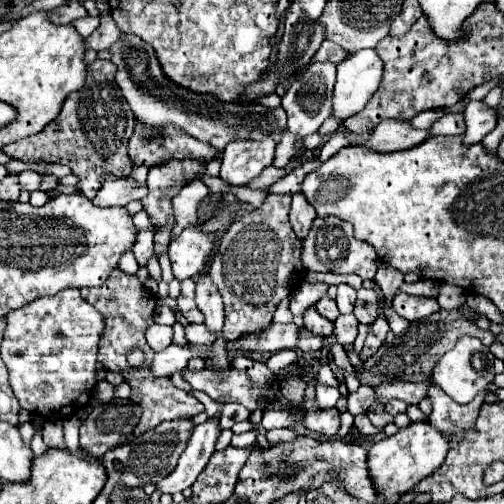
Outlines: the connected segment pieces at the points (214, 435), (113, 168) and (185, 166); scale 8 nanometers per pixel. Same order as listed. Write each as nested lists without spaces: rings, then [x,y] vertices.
[[[208,420],[204,424],[198,424],[186,444],[186,450],[182,452],[178,466],[174,468],[172,474],[168,474],[166,478],[162,478],[156,488],[162,494],[176,494],[182,492],[186,488],[190,488],[198,474],[206,468],[210,456],[214,454],[214,444],[218,440],[218,422],[216,420]]]
[[[94,60],[86,68],[86,82],[82,90],[72,92],[48,128],[40,134],[28,136],[24,140],[12,142],[2,148],[8,158],[22,162],[54,162],[66,164],[78,178],[76,194],[94,198],[102,186],[102,178],[112,174],[116,178],[126,178],[132,172],[132,160],[128,158],[128,140],[134,132],[134,114],[128,110],[128,102],[120,94],[114,80],[116,68],[110,60]]]
[[[168,160],[158,166],[152,166],[148,172],[148,196],[142,200],[144,210],[152,218],[156,228],[168,224],[172,210],[172,198],[178,190],[192,180],[198,180],[206,172],[204,160]]]

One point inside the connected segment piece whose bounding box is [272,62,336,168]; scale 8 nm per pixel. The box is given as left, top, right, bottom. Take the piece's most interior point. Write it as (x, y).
(307, 103)

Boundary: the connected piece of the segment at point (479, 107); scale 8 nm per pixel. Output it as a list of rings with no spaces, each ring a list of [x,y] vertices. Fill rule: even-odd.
[[[470,102],[464,110],[466,134],[462,138],[464,146],[478,144],[488,132],[496,128],[496,112],[484,102]]]

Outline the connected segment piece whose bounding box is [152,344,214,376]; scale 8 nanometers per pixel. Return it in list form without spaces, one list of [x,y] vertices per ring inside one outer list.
[[[172,344],[172,346],[168,346],[166,350],[156,352],[154,362],[152,362],[152,370],[154,370],[156,376],[172,376],[172,374],[184,370],[192,358],[208,360],[208,358],[212,358],[212,356],[214,356],[212,348],[206,348],[206,350],[204,350],[204,348],[196,348],[196,346],[192,346],[192,344],[180,348],[180,346]]]

